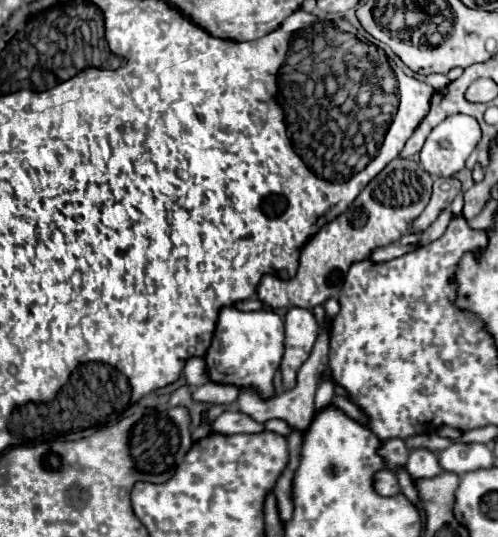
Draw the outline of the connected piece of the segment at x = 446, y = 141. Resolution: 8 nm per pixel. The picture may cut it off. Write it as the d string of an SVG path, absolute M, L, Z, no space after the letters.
M450 115L438 127L434 127L432 133L428 135L424 147L420 149L420 163L424 165L426 171L430 171L430 175L452 177L460 169L464 169L468 155L474 151L474 147L480 141L480 135L482 135L482 131L480 131L480 125L474 117L470 117L470 115Z

